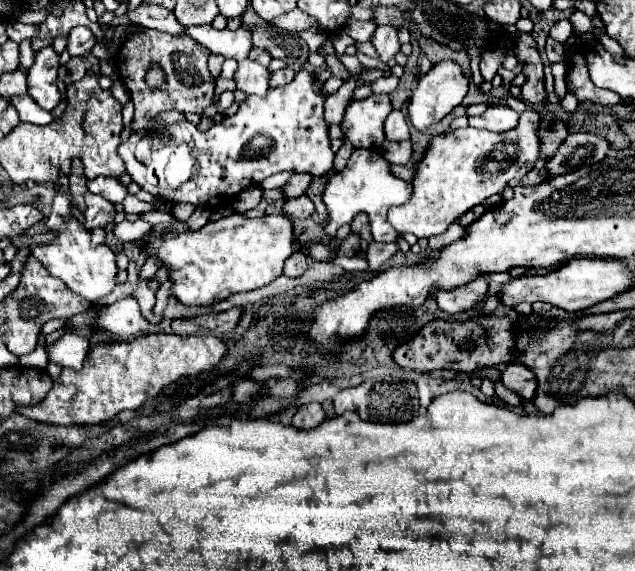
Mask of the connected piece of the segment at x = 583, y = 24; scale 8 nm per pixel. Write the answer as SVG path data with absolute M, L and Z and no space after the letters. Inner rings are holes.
M575 10L575 14L569 18L571 24L575 26L575 30L581 34L581 32L595 32L595 24L593 24L593 18L589 18L587 14Z

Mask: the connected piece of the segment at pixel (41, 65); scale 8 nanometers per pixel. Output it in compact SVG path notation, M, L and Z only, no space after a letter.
M49 46L35 52L35 62L27 70L27 94L47 112L59 104L57 90L57 68L59 54Z

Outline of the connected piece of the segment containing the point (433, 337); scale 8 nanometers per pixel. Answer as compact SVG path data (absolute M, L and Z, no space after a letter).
M481 316L475 322L447 322L433 320L423 326L409 342L401 344L393 352L393 360L401 368L415 372L431 372L439 368L451 368L459 372L473 372L477 368L497 368L511 362L515 350L513 320L503 316Z

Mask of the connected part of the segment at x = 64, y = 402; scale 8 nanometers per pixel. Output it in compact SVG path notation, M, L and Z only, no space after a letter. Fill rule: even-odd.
M195 332L189 336L177 334L145 334L133 340L113 340L113 342L99 342L89 348L87 360L81 370L63 368L59 378L53 380L53 388L47 396L35 406L17 408L21 416L27 416L37 422L45 424L59 424L59 426L75 426L75 424L103 424L111 420L115 414L123 410L137 410L147 398L155 398L163 388L177 380L193 380L203 370L211 370L225 354L225 344L215 338L211 332Z

